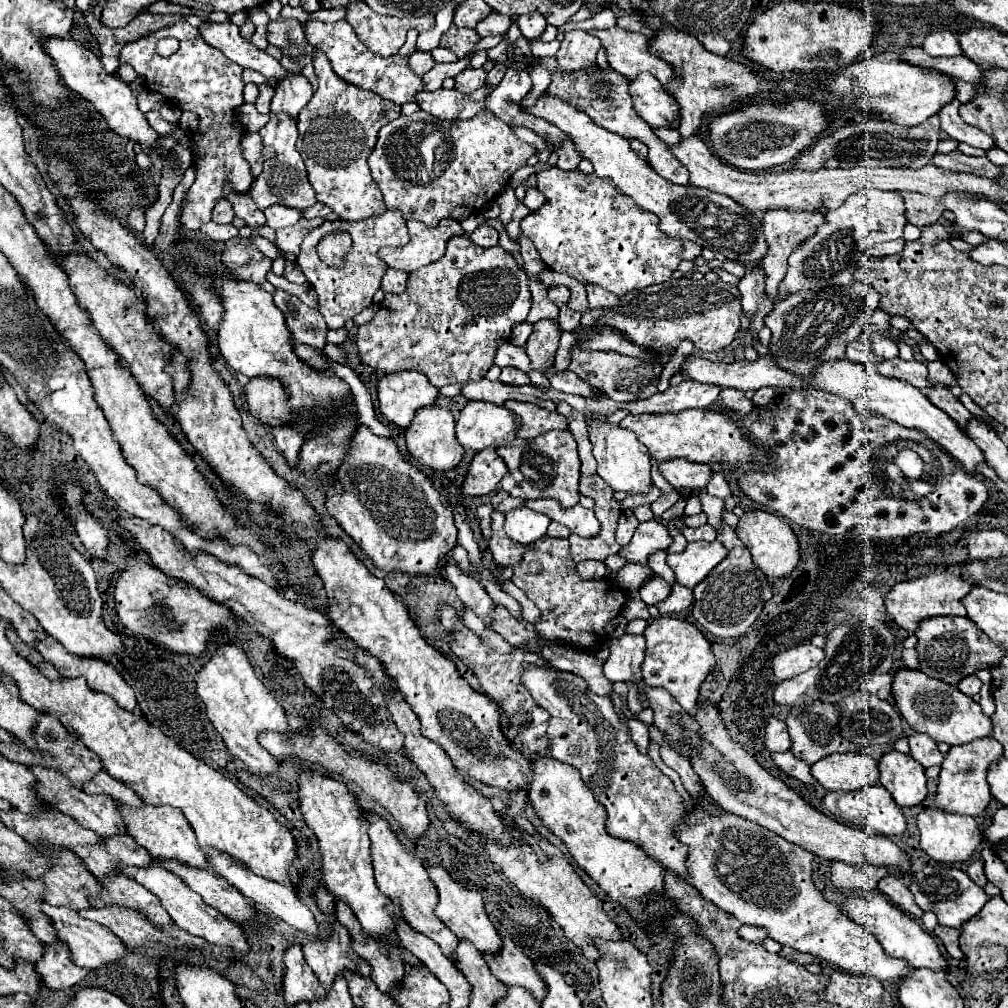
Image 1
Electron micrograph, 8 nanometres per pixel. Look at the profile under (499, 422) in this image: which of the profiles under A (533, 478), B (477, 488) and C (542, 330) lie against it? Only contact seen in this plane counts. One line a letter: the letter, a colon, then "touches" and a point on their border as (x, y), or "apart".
A: touches (508, 443)
B: touches (487, 447)
C: apart

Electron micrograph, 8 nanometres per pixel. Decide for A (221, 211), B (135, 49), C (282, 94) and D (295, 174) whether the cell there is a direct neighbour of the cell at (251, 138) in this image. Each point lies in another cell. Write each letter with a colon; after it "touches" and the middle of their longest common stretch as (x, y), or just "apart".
A: apart
B: touches (244, 156)
C: apart
D: touches (260, 138)

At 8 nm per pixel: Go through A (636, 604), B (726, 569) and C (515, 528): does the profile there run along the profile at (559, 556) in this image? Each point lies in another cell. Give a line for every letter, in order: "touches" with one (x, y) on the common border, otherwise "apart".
A: touches (624, 602)
B: apart
C: touches (515, 541)

